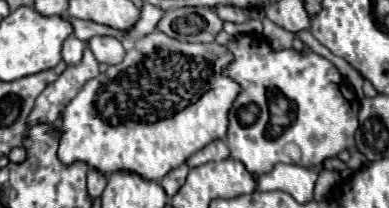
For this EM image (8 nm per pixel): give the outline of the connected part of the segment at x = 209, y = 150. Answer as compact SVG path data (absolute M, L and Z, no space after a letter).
M213 140L211 144L207 144L199 152L195 152L187 160L187 166L195 168L195 166L201 166L201 164L207 164L207 162L213 162L213 160L225 160L227 156L229 156L229 148L227 148L225 140Z

